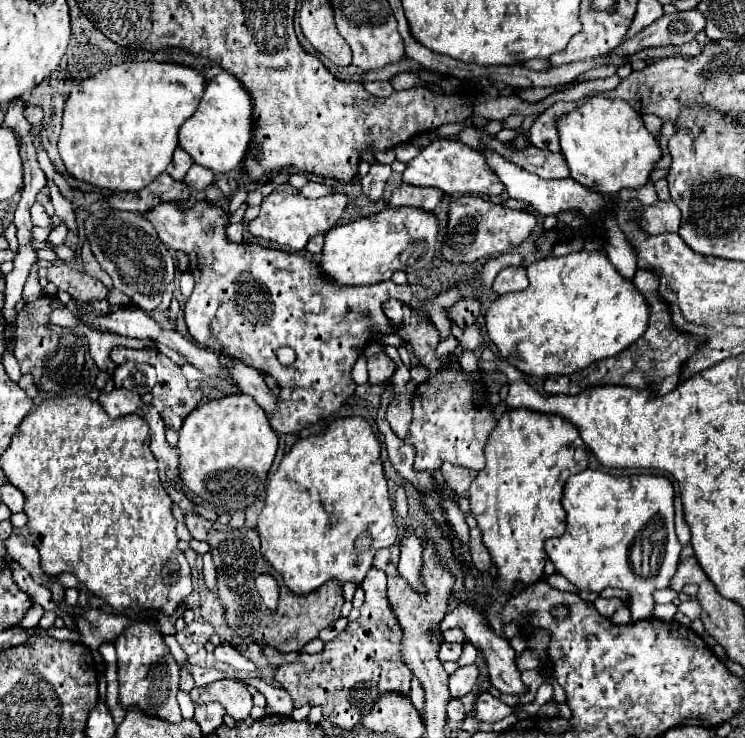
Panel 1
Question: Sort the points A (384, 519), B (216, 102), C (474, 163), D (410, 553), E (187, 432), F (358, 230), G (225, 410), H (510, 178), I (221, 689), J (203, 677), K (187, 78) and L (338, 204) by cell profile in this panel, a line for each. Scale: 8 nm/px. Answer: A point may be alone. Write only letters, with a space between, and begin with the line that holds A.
A
B
C
D
E G
F
H
I
J
K
L

